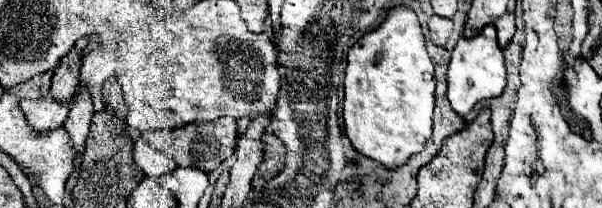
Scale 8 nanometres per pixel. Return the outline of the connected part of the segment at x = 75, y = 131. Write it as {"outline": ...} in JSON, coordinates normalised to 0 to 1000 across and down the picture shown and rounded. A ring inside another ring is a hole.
{"outline":[[[136,433],[130,452],[130,471],[116,500],[116,548],[113,548],[113,577],[106,587],[106,615],[116,635],[120,683],[123,683],[126,808],[133,798],[133,740],[140,721],[140,673],[146,654],[146,615],[150,615],[153,558],[156,558],[153,462],[146,452],[146,433]]]}

